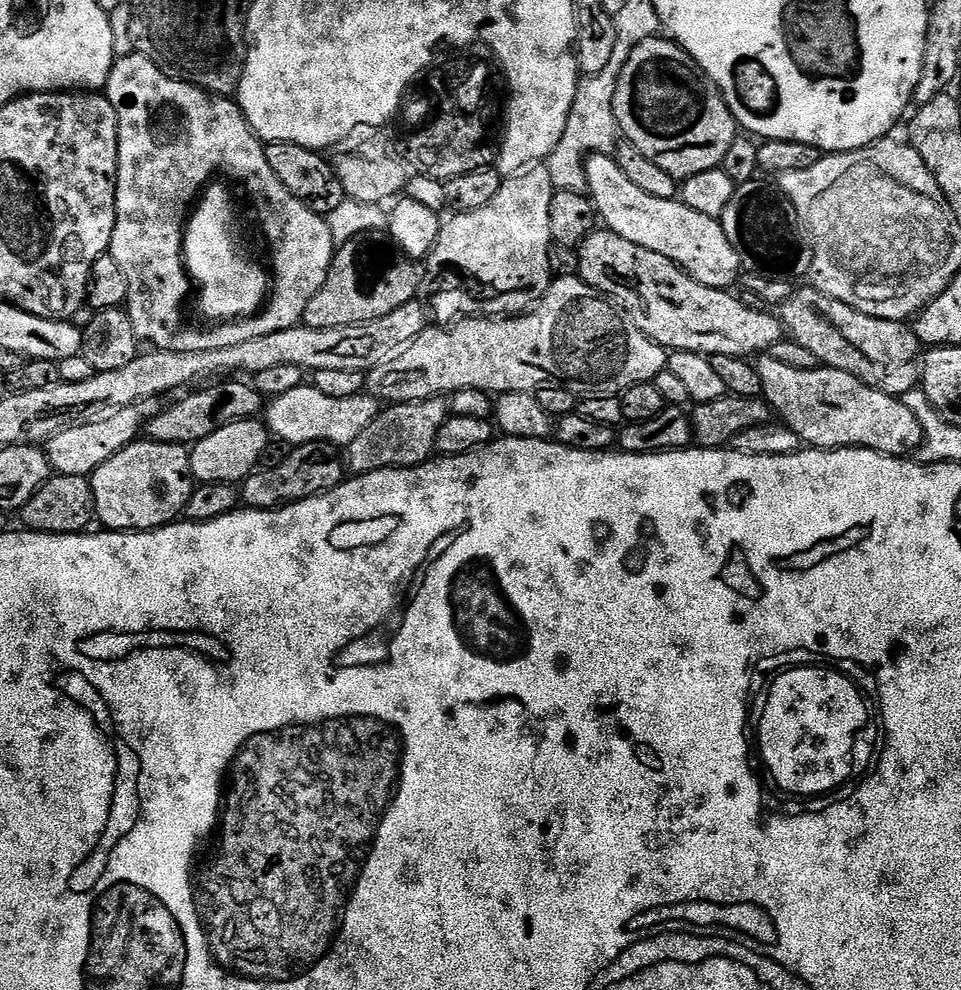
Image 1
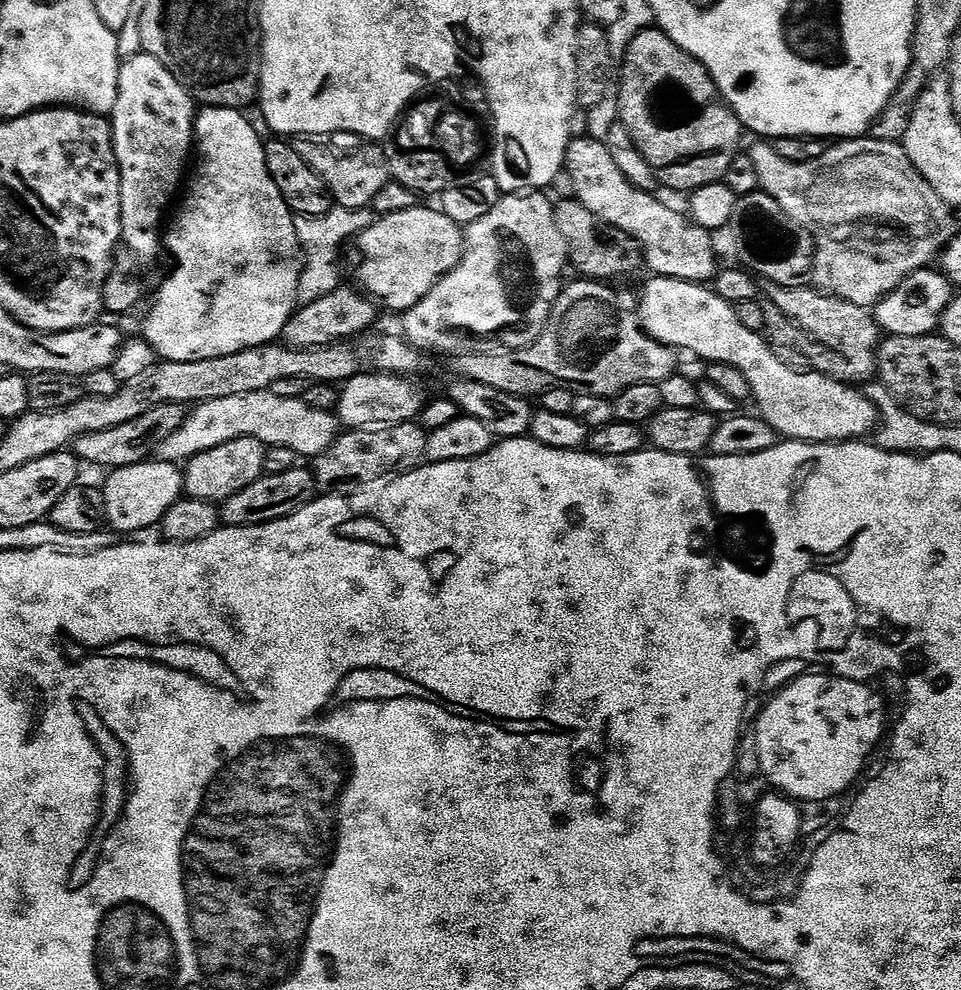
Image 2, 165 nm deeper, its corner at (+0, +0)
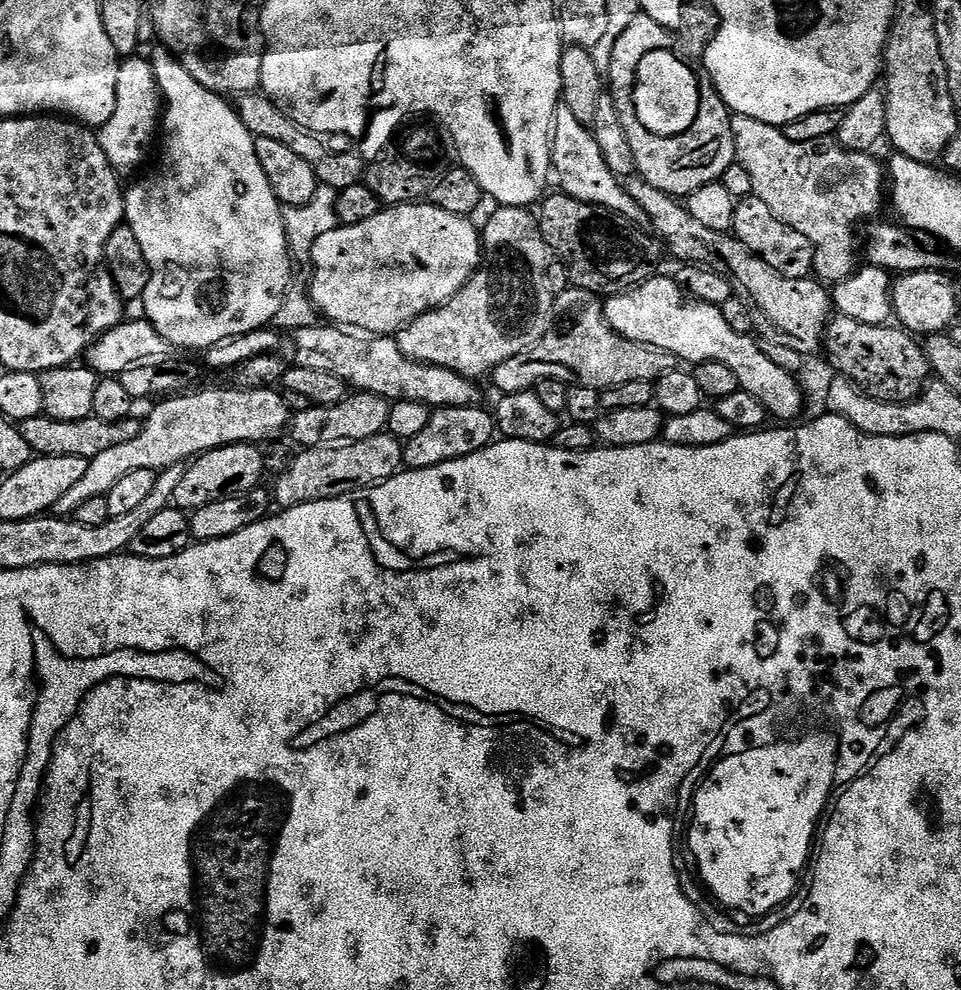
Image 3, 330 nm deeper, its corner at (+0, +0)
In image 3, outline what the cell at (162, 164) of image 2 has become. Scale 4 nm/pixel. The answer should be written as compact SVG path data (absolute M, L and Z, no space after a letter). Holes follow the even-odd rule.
M128 58L120 64L118 86L116 87L116 105L110 122L98 130L100 145L118 174L132 172L144 164L144 159L152 152L152 143L157 143L162 128L162 97L160 87L154 76L154 70L147 59Z

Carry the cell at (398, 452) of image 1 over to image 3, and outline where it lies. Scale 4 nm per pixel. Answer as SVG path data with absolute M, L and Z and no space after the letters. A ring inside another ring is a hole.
M387 430L370 438L327 448L305 448L293 455L292 465L286 474L275 477L274 500L281 509L329 500L335 496L344 496L347 492L359 492L361 488L381 484L383 480L397 476L404 467L404 444Z

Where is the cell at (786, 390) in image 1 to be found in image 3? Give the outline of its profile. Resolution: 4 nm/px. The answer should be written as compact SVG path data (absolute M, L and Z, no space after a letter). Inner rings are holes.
M657 274L636 288L607 297L604 317L609 326L627 340L658 346L658 350L674 354L677 361L689 360L692 366L702 362L722 362L722 366L730 366L730 370L738 374L741 389L754 394L771 417L776 419L777 416L780 422L795 421L795 416L804 408L804 392L796 381L799 379L793 373L774 366L751 335L735 333L717 305L691 299L671 275L664 275Z

